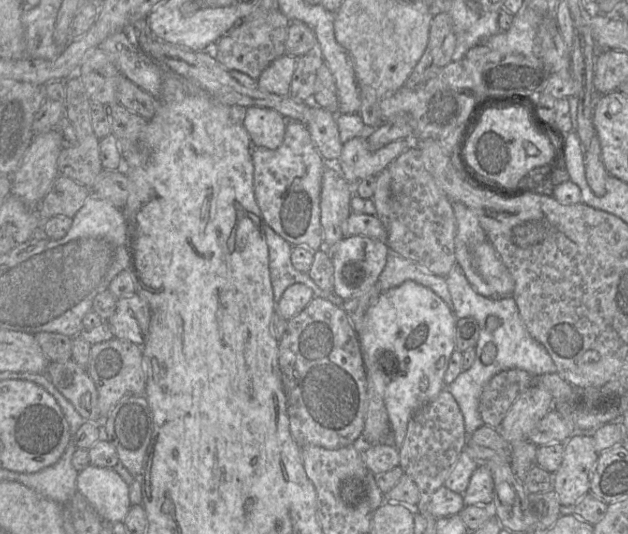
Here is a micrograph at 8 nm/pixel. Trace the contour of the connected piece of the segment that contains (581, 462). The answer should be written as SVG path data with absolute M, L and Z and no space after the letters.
M590 433L574 434L564 442L560 467L553 473L553 489L562 506L575 505L589 493L592 470L599 452Z

